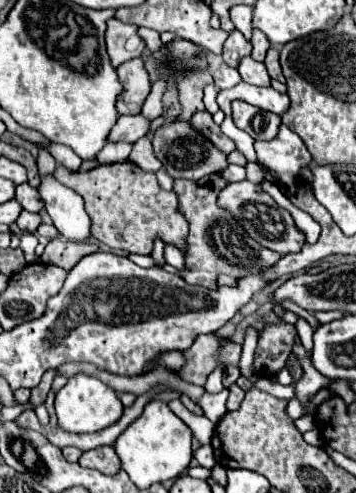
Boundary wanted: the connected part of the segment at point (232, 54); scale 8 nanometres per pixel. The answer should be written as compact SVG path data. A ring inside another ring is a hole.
M233 30L223 44L223 60L229 66L237 68L239 60L245 56L251 56L251 44L249 44L249 40L243 38L243 34L239 30Z

